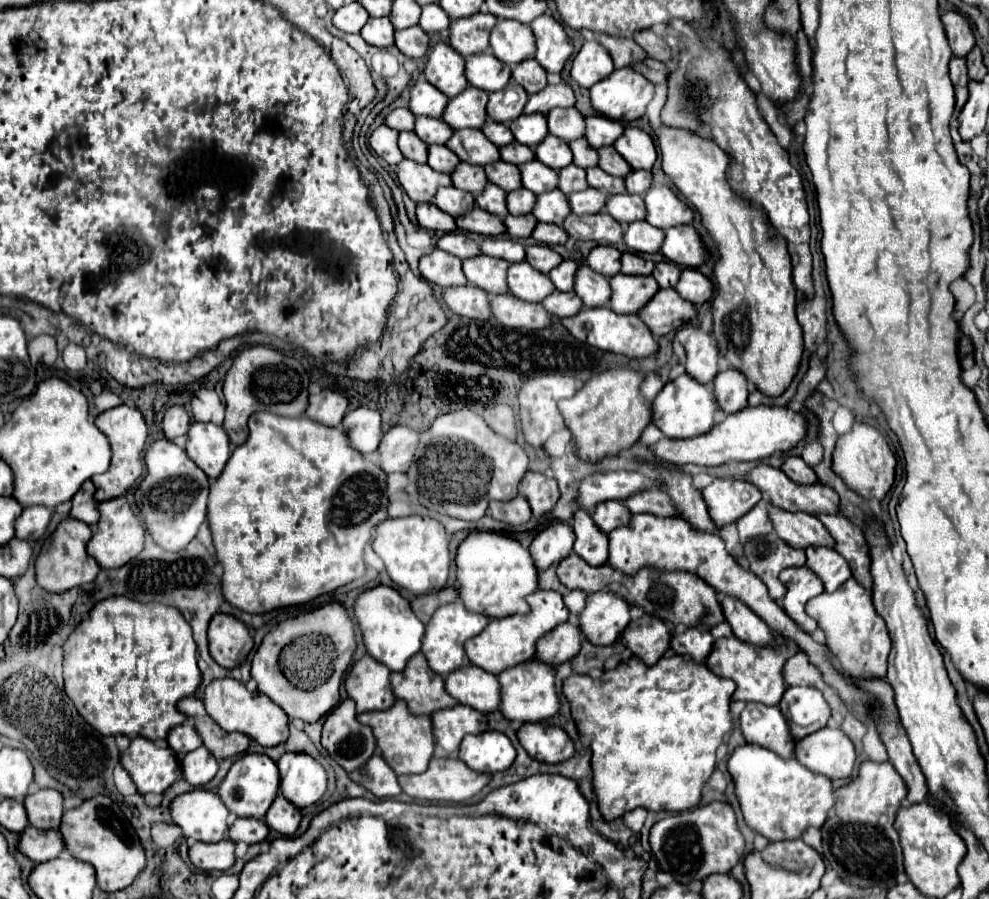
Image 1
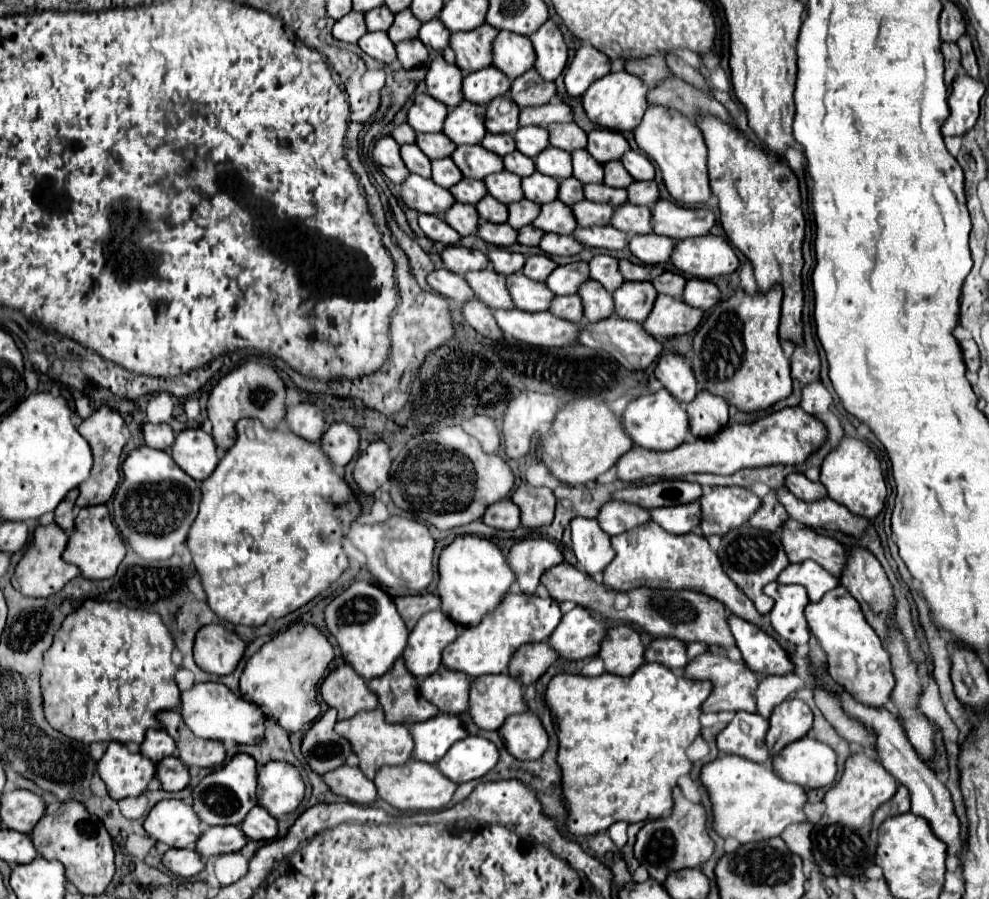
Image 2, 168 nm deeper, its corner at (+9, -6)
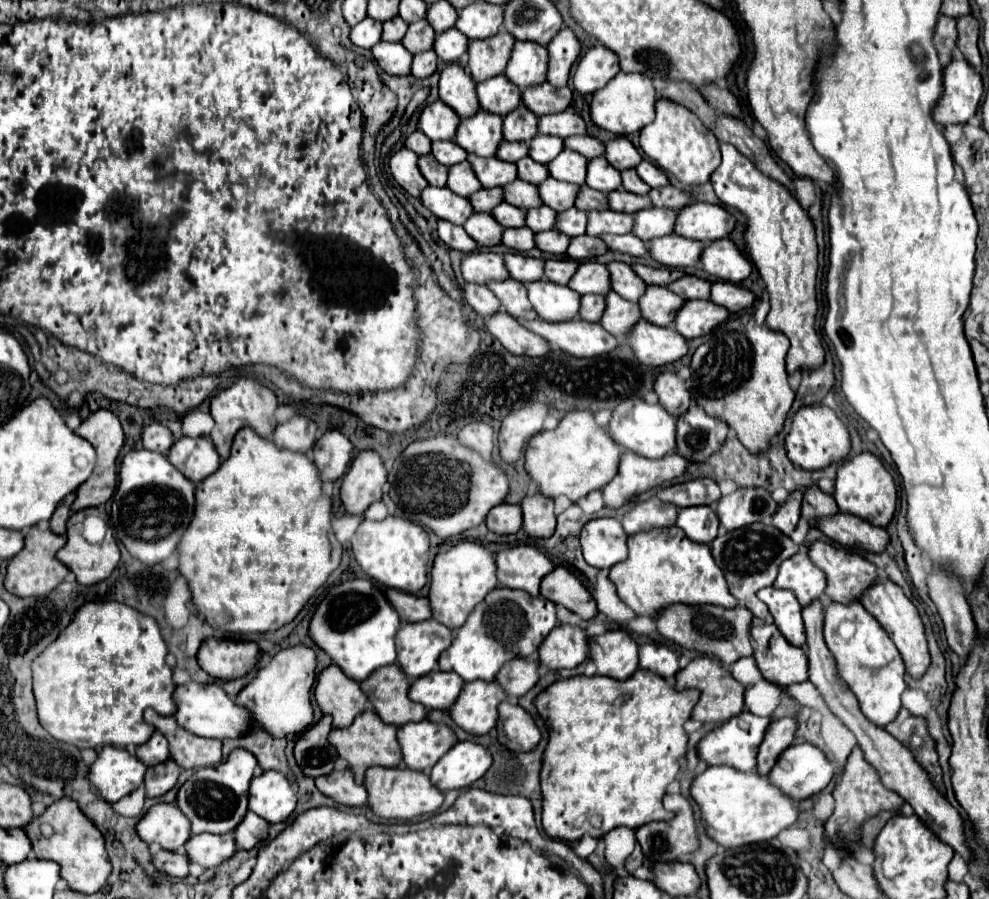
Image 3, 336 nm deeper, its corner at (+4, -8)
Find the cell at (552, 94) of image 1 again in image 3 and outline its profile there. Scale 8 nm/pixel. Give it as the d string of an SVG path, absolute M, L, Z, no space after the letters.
M568 108L564 112L560 112L560 114L540 116L538 130L542 134L568 138L568 136L576 136L576 134L586 134L586 124L572 108Z

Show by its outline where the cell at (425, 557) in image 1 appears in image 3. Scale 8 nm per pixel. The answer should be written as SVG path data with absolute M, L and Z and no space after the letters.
M386 516L380 522L364 520L352 536L352 554L360 568L382 586L408 594L416 594L428 580L426 562L422 560L428 548L430 542L426 532L418 524L412 524L400 516Z

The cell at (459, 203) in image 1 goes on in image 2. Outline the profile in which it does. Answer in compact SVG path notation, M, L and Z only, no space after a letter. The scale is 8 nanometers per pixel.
M455 202L445 214L443 220L459 232L459 236L469 236L475 234L475 228L479 224L479 214L475 210L475 206L467 206L461 202Z

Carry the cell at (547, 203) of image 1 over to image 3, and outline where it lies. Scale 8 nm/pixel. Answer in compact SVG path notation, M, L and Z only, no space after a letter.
M570 208L566 212L560 212L556 218L556 230L568 236L580 236L586 232L586 220L588 216L578 210L578 208Z

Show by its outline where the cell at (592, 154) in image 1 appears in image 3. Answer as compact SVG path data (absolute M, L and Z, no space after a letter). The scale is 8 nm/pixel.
M594 158L588 162L588 176L586 176L586 184L590 188L596 188L600 192L614 192L618 190L620 184L620 172L616 168L612 168L608 164L608 160L604 158Z

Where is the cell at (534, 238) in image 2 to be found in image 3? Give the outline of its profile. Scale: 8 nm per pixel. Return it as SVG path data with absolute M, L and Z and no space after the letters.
M546 230L536 234L536 248L540 248L542 252L564 256L564 252L568 250L568 240L570 236L566 234L560 234L556 230Z

